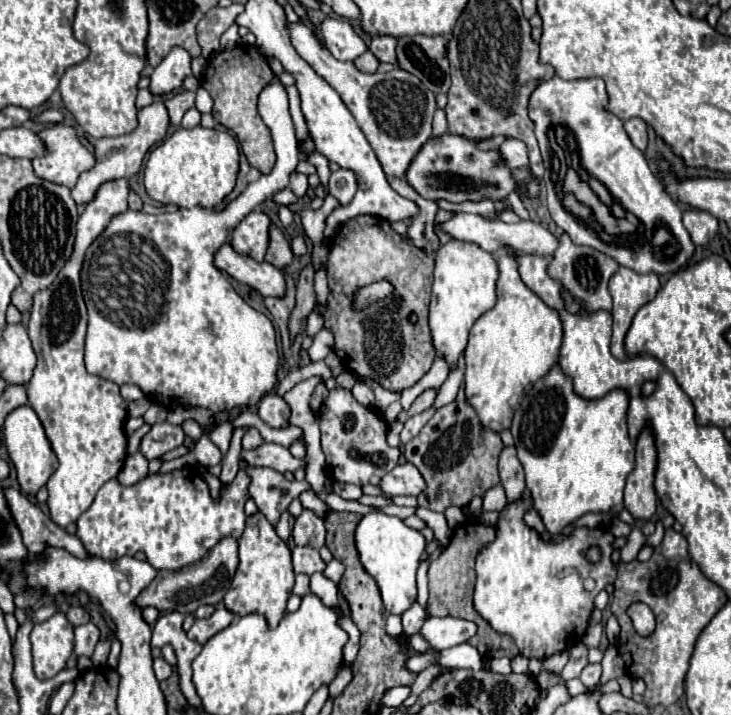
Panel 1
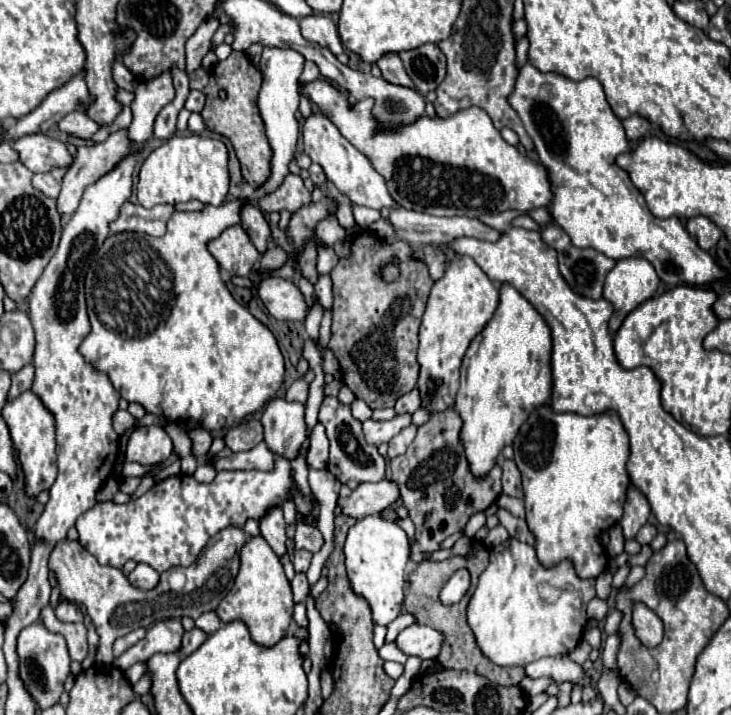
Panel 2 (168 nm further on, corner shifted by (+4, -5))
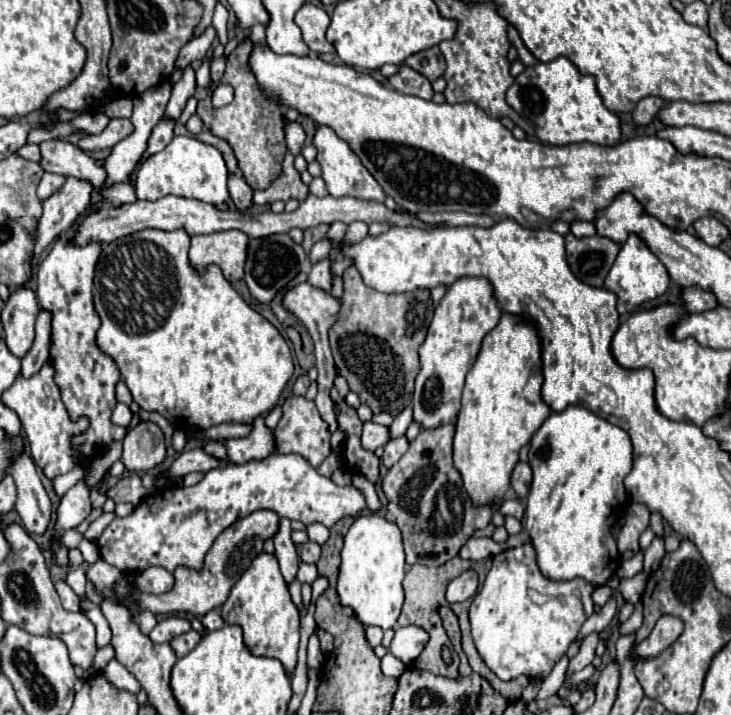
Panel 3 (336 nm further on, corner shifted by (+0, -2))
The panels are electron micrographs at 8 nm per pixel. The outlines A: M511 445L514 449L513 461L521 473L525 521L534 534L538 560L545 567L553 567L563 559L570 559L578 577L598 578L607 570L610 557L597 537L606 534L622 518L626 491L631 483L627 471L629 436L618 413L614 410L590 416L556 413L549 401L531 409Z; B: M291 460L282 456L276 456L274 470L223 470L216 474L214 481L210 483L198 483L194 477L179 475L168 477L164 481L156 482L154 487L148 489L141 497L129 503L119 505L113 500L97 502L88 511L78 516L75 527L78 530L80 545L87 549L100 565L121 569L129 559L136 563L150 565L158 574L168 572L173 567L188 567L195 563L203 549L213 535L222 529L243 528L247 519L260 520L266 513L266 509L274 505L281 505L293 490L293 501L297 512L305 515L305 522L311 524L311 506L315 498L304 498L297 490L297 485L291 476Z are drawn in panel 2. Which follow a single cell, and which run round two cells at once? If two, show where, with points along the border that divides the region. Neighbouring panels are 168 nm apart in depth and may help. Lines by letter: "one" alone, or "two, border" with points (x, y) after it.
A: one
B: one

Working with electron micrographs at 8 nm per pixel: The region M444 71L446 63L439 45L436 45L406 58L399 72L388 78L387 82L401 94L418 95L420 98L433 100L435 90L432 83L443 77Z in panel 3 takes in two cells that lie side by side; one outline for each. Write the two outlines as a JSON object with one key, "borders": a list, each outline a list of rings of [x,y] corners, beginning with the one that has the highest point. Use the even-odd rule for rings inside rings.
{"borders":[[[[439,45],[412,54],[412,56],[406,58],[404,65],[419,72],[431,83],[436,81],[437,78],[443,77],[444,71],[446,71],[446,63],[440,52]]],[[[401,65],[399,72],[387,80],[389,86],[401,94],[418,95],[426,100],[433,100],[435,96],[430,80],[409,66]]]]}

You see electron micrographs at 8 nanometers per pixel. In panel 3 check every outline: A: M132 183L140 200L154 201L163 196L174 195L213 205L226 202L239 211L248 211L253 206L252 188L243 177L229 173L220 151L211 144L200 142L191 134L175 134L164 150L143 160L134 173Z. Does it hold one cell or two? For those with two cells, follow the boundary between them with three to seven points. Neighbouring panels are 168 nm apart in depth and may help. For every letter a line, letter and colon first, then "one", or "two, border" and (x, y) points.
A: two, border (229, 173), (226, 184), (230, 202)

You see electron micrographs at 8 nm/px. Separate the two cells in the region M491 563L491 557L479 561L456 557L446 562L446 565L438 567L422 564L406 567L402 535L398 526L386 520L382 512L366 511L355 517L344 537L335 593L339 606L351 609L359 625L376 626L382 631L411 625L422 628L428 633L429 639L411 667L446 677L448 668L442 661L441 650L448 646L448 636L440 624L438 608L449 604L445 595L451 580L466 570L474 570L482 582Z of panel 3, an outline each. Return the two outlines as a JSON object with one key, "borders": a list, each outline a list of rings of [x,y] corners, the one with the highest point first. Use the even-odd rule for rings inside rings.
{"borders":[[[[363,512],[363,514],[355,517],[354,523],[350,525],[344,537],[340,567],[335,582],[335,593],[338,596],[339,606],[351,609],[351,613],[359,625],[364,627],[376,626],[382,631],[395,629],[404,603],[402,582],[405,578],[406,568],[402,535],[398,526],[386,520],[382,512]]],[[[456,557],[446,562],[446,565],[438,567],[413,564],[406,568],[405,578],[403,578],[402,582],[404,603],[401,608],[401,614],[399,614],[397,620],[397,627],[418,626],[428,633],[429,637],[426,646],[423,647],[418,658],[415,658],[411,667],[417,670],[426,670],[435,676],[448,676],[448,668],[446,668],[446,664],[442,661],[441,656],[442,648],[448,646],[448,636],[446,636],[447,632],[444,632],[444,628],[442,628],[442,624],[440,624],[438,608],[449,604],[449,602],[446,601],[445,595],[447,586],[451,580],[460,576],[462,572],[466,572],[466,570],[474,570],[478,573],[479,581],[482,582],[484,576],[487,576],[490,570],[491,563],[491,557],[479,561],[465,560],[461,557]]]]}

